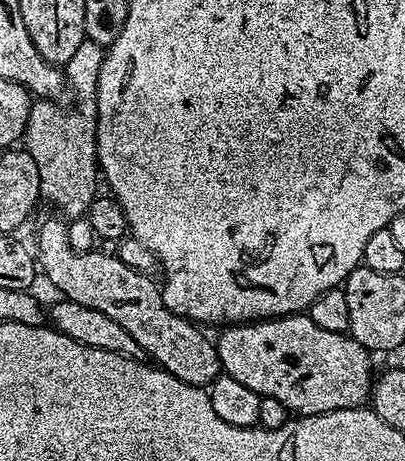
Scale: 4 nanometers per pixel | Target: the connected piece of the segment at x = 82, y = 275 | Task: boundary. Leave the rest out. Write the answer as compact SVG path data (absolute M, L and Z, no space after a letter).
M53 216L38 230L36 262L46 278L59 290L61 297L84 308L96 308L116 320L132 335L132 340L146 350L146 358L153 360L176 380L203 388L209 387L222 373L217 345L205 334L201 325L180 316L164 304L159 283L146 274L133 270L122 258L114 254L101 254L98 248L86 254L76 254L68 244L67 223Z

